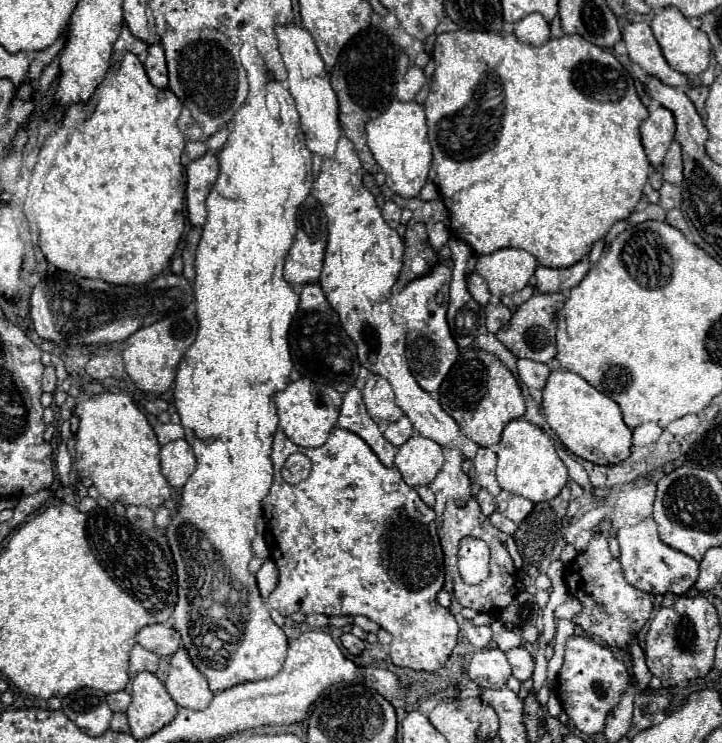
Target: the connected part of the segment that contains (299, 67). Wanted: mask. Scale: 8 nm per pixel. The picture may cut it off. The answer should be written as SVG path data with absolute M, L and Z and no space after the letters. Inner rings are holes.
M295 24L289 26L277 26L277 40L279 50L287 68L287 80L285 88L291 92L291 96L297 102L297 110L301 114L301 128L305 134L305 144L313 154L319 154L323 158L331 158L335 152L335 144L341 136L339 120L337 120L337 94L333 92L329 84L329 74L325 70L323 58L319 56L317 44L313 42L313 36L305 28L297 28Z

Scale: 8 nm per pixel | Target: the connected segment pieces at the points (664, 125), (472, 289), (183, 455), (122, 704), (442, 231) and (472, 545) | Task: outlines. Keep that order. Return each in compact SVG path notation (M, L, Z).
M653 102L649 108L647 120L641 124L641 142L643 142L649 162L653 166L663 162L663 158L673 142L673 134L675 134L673 114L667 108Z
M477 272L467 274L467 290L471 294L473 300L477 300L479 304L487 304L491 298L491 292L487 288L487 282L483 280L483 276L479 276Z
M183 438L161 446L161 472L173 488L181 488L193 474L195 466L195 454Z
M119 690L119 692L111 692L107 696L107 702L109 702L109 706L111 706L113 712L119 712L119 710L125 710L129 706L131 696L129 696L127 690Z
M435 224L429 232L429 244L435 250L439 251L450 238L450 231L443 224Z
M467 538L459 548L459 572L467 584L481 584L489 576L489 546Z

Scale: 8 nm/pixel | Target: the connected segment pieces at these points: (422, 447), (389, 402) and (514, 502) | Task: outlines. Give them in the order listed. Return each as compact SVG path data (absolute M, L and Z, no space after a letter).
M413 434L403 446L399 446L395 456L395 466L409 486L431 484L443 462L441 446L421 434Z
M371 374L367 378L367 384L363 388L363 404L367 408L369 418L373 418L373 422L377 422L379 426L395 422L403 414L403 410L395 404L391 384L377 374Z
M513 494L511 498L509 498L509 506L507 506L507 510L503 512L509 520L513 520L513 522L521 522L529 512L531 512L531 508L533 508L533 502L529 502L527 498L523 498L523 496L519 496L519 494Z

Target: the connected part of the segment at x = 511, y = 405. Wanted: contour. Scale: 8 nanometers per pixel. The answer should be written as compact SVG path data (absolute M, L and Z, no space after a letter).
M481 348L461 350L457 362L439 386L439 404L459 424L467 438L485 448L499 444L505 426L511 420L521 418L527 410L517 378L501 360L497 360L497 356Z

